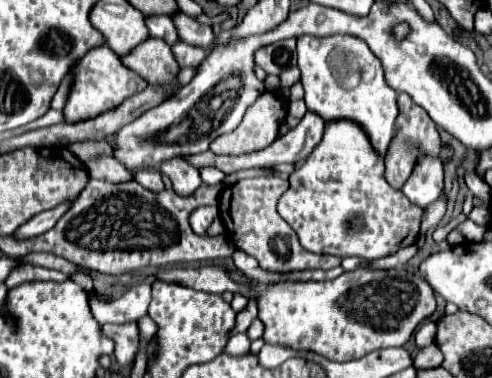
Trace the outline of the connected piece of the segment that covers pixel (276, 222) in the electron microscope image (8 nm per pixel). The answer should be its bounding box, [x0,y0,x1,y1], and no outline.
[219,176,341,272]

